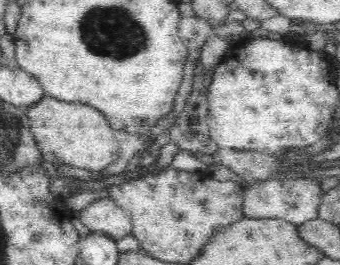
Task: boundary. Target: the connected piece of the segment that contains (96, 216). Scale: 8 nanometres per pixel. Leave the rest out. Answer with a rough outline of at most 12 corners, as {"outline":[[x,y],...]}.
{"outline":[[110,197],[77,215],[116,242],[132,233],[130,215]]}

